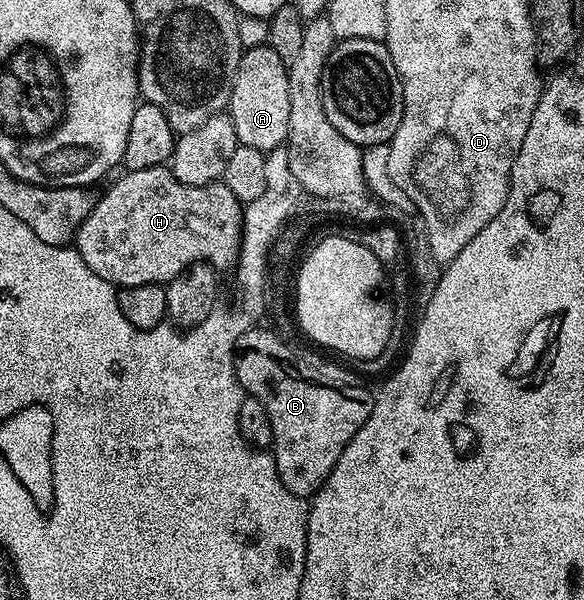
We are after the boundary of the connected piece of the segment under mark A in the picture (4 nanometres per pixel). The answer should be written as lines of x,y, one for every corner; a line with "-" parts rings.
268,43
242,51
227,114
235,122
235,134
240,146
251,146
267,153
282,147
288,141
291,118
289,70
287,62
279,58
279,54
275,54

